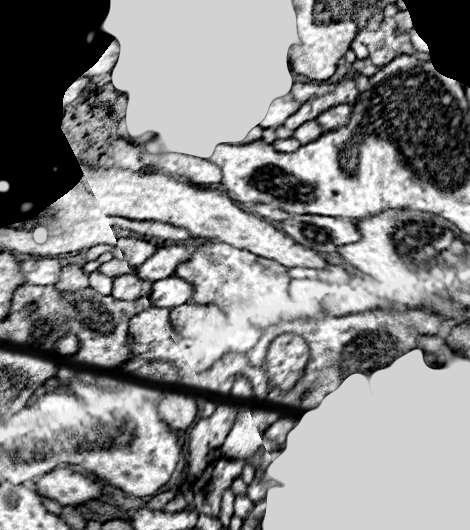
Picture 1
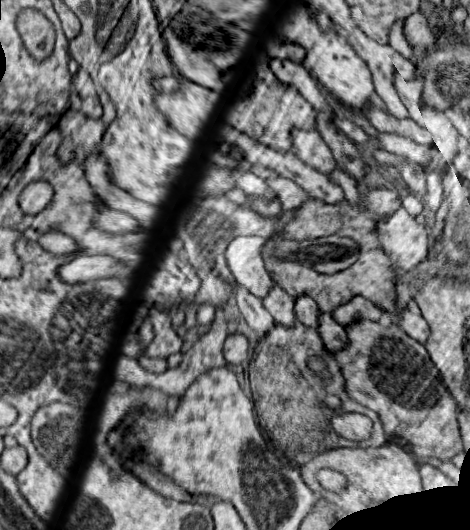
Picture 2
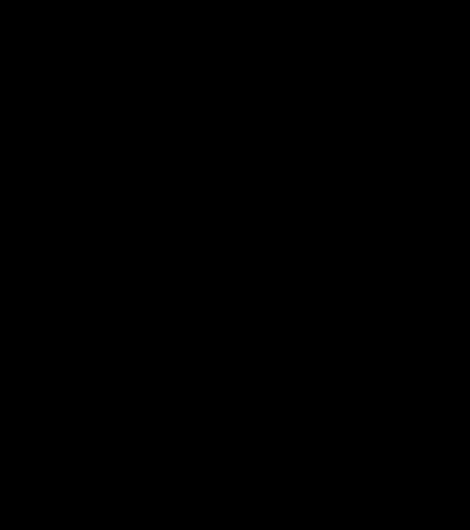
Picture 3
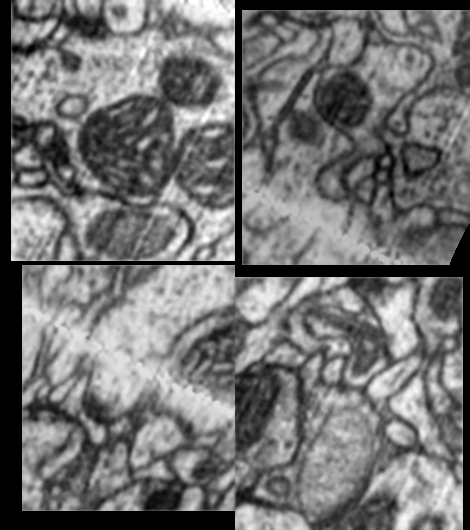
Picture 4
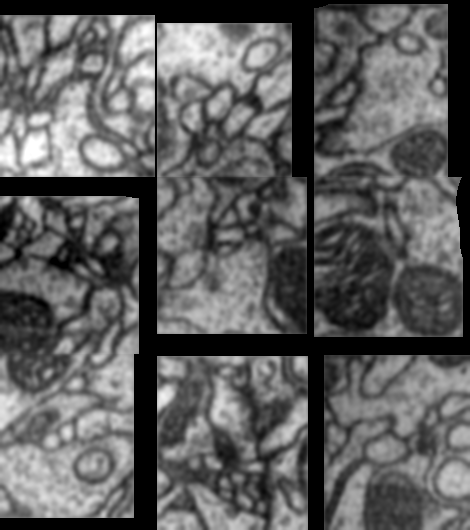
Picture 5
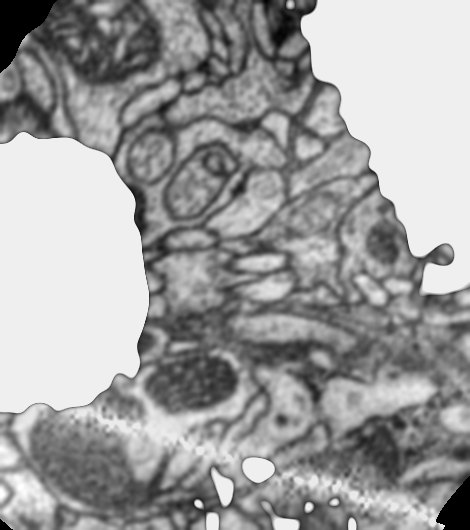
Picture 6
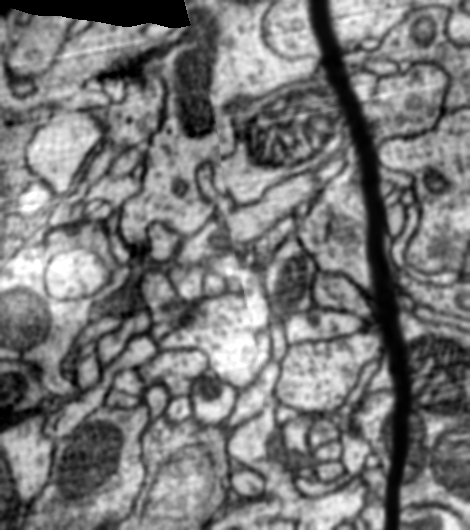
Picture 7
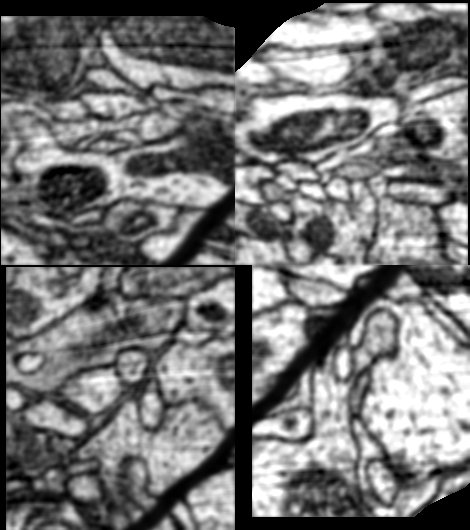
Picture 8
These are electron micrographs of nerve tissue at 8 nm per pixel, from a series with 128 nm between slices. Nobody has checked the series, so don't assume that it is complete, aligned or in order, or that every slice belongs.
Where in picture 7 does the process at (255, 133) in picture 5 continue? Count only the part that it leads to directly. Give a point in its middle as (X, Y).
(252, 402)

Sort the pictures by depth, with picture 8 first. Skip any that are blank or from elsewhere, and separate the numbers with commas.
8, 6, 1, 7, 4, 2, 5

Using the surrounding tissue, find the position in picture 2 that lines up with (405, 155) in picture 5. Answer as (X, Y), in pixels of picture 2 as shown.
(233, 48)

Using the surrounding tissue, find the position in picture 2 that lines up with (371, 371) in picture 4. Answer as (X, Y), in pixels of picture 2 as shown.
(260, 287)

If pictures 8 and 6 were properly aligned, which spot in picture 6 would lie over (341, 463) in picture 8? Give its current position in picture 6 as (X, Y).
(87, 82)

